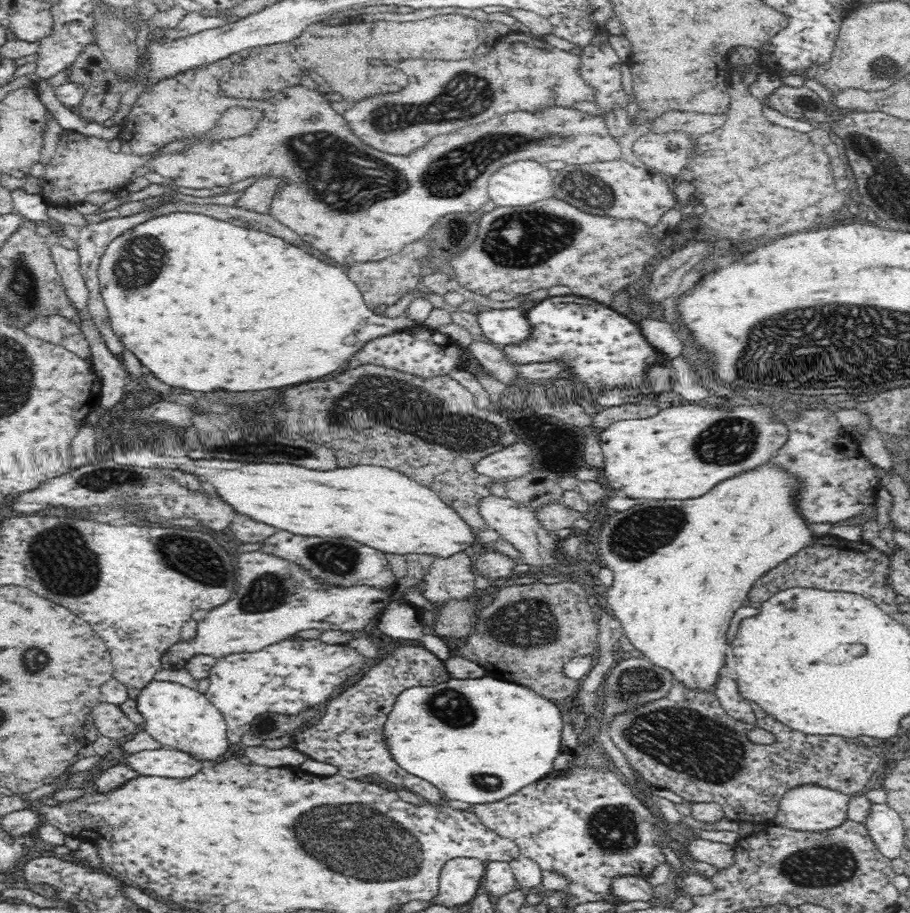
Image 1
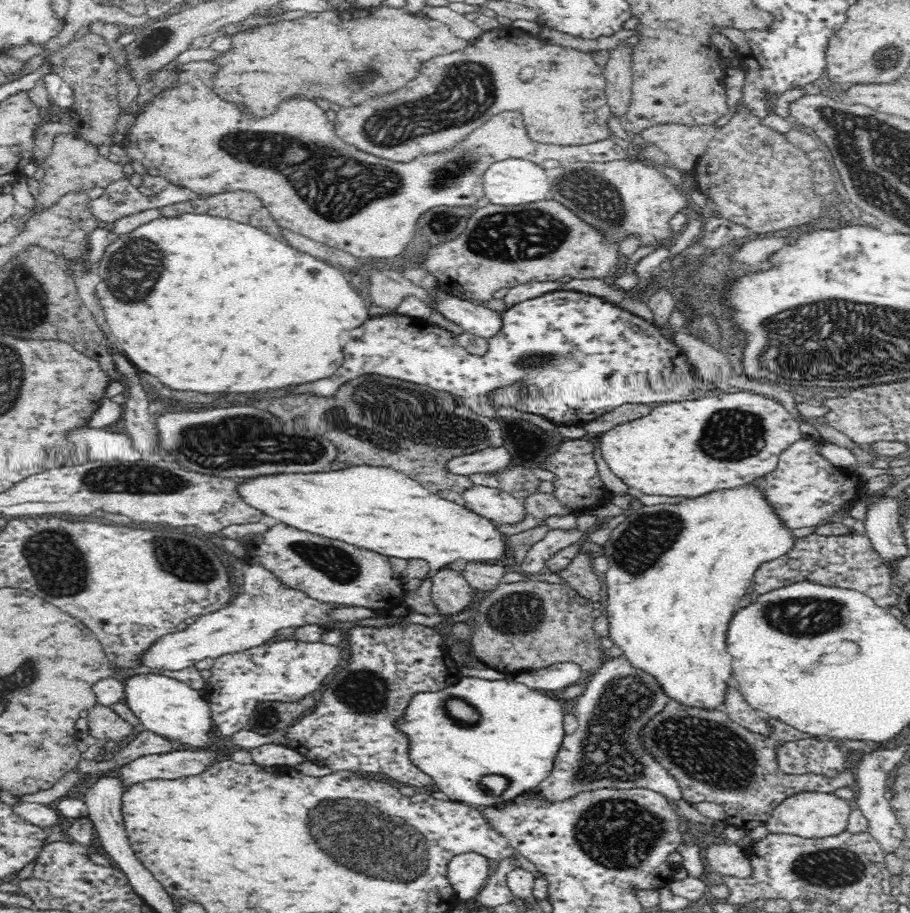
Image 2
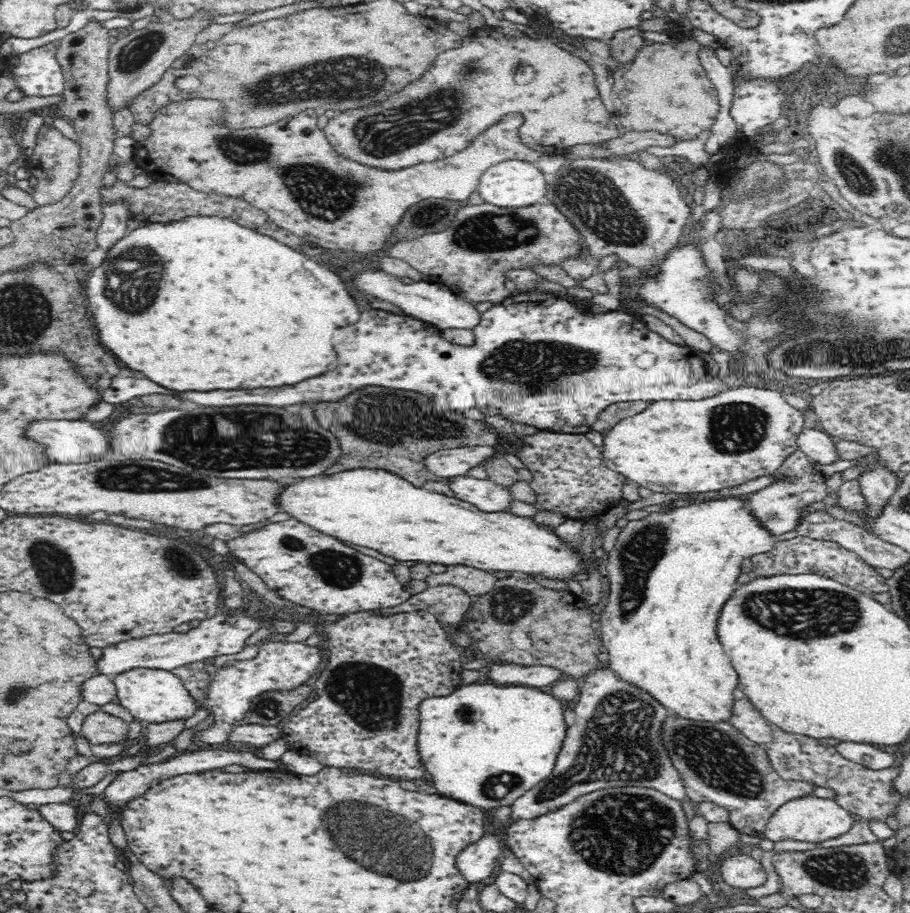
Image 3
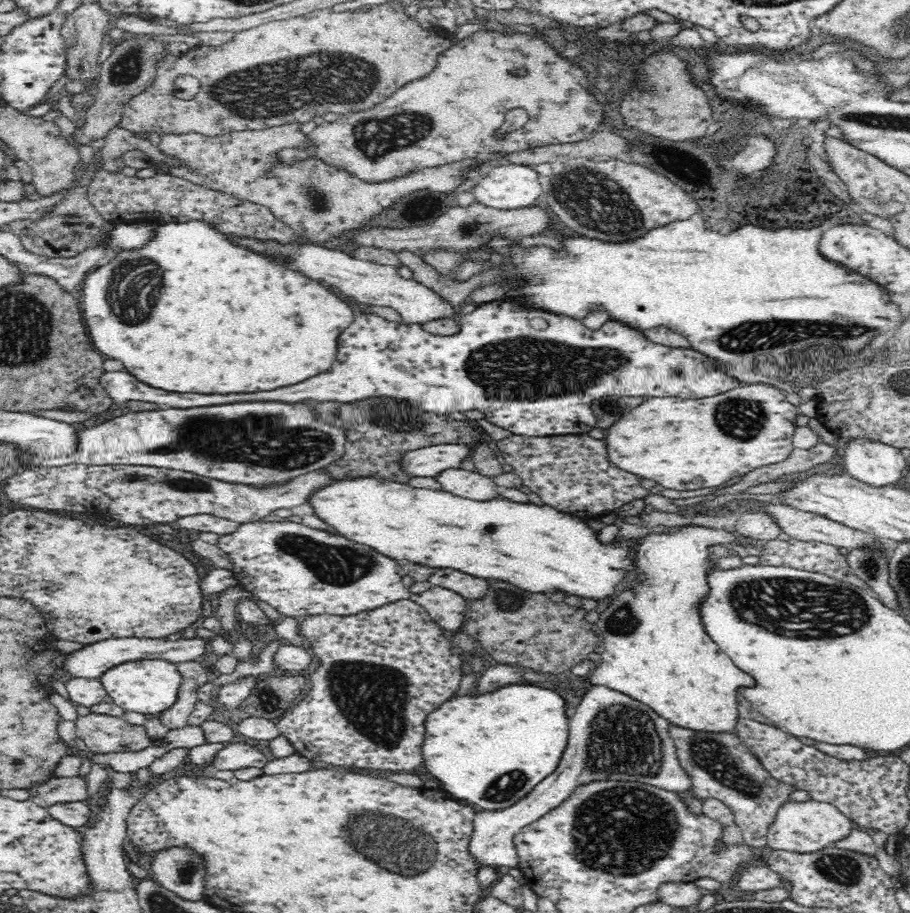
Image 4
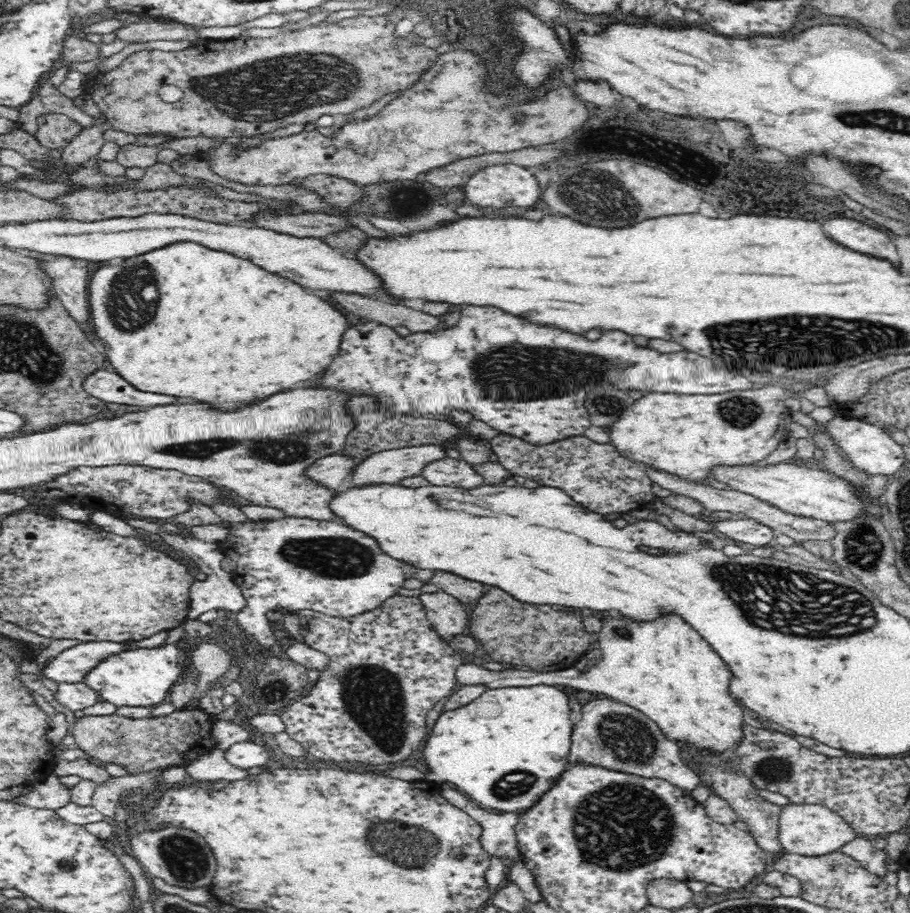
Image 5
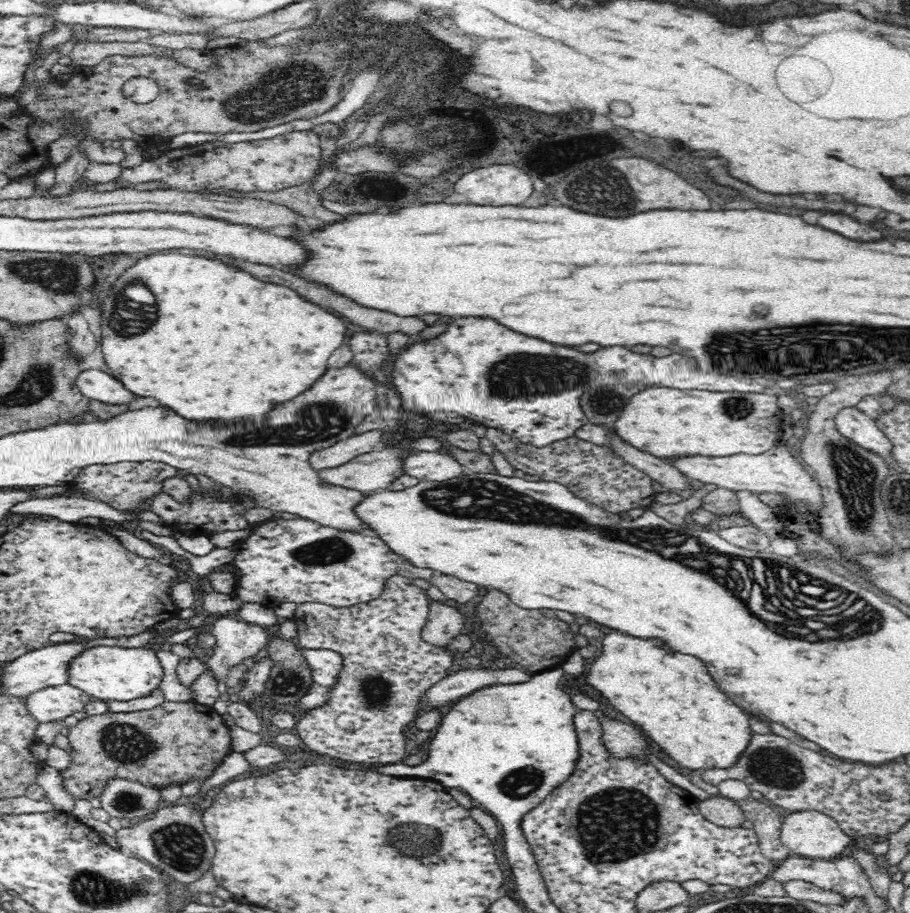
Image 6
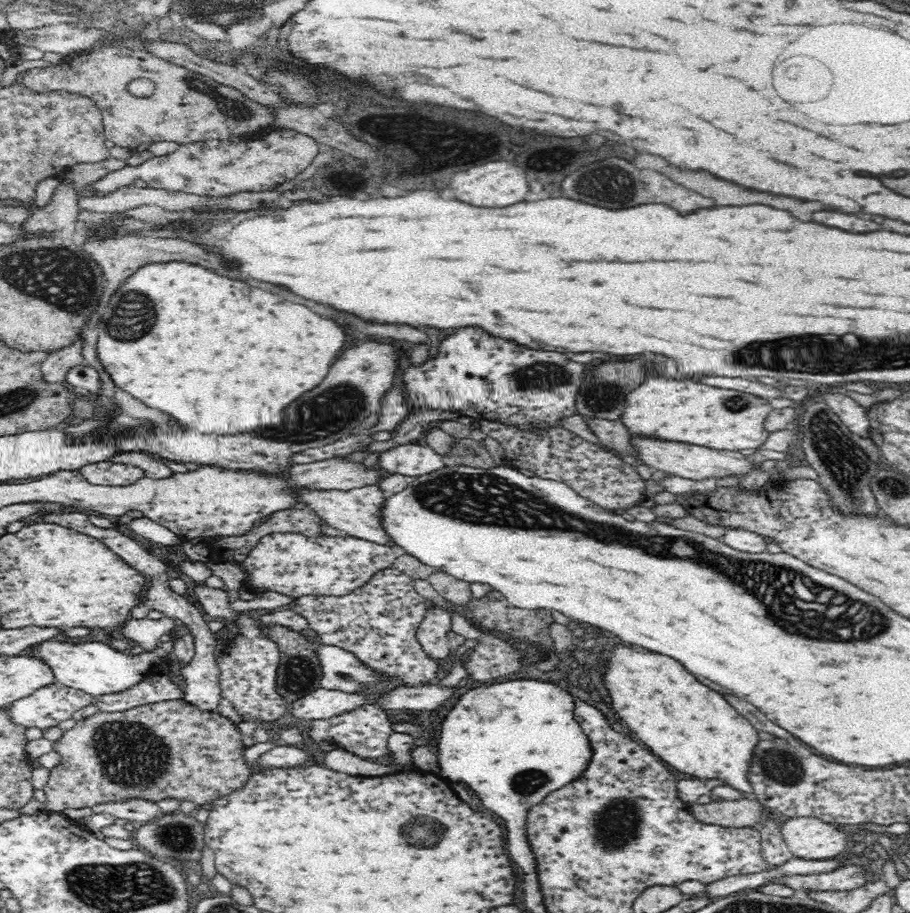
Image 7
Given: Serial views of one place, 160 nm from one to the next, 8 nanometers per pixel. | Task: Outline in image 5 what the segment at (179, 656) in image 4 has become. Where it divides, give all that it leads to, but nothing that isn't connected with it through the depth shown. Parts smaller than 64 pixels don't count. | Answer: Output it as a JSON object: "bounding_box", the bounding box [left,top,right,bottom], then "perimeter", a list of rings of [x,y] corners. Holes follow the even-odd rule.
{"bounding_box":[40,641,138,684],"perimeter":[[[128,641],[82,642],[49,659],[41,670],[40,677],[51,679],[58,684],[83,682],[88,672],[92,672],[98,664],[108,660],[110,656],[128,650],[138,650],[138,648],[134,644],[128,644]]]}

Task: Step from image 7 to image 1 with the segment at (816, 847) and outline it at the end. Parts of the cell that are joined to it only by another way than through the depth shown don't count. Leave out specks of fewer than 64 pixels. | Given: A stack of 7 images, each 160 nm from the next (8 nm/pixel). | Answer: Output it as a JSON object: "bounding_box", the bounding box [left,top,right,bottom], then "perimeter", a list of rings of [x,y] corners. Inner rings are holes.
{"bounding_box":[772,784,849,831],"perimeter":[[[799,784],[789,788],[780,799],[778,812],[772,820],[776,826],[788,826],[793,830],[802,831],[824,831],[830,828],[836,828],[844,824],[848,819],[847,808],[849,798],[847,795],[837,790],[826,788],[819,784]]]}

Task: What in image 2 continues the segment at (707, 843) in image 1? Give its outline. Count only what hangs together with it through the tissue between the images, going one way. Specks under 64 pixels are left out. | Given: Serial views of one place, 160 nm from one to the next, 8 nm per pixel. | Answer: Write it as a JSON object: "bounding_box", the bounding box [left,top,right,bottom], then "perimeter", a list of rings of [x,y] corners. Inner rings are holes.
{"bounding_box":[701,844,751,877],"perimeter":[[[708,844],[701,848],[701,857],[710,870],[723,875],[747,877],[751,873],[743,848],[736,844]]]}

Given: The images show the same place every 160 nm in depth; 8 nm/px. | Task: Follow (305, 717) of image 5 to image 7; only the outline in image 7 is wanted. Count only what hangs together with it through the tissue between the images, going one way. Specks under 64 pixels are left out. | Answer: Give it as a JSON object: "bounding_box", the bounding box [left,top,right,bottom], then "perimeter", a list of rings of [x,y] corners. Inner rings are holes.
{"bounding_box":[291,567,440,761],"perimeter":[[[392,567],[376,572],[366,587],[356,590],[354,594],[336,597],[312,595],[294,600],[294,607],[291,609],[308,620],[308,628],[310,628],[310,632],[314,632],[320,645],[336,646],[351,652],[363,666],[371,668],[379,676],[380,682],[368,684],[364,690],[354,694],[364,695],[364,697],[372,697],[373,695],[382,697],[402,686],[420,687],[438,676],[440,662],[428,655],[416,638],[416,632],[431,605],[424,596],[416,592],[414,581],[410,576],[406,576],[403,572]],[[376,702],[362,703],[362,706],[358,706],[350,712],[322,720],[312,720],[308,738],[314,744],[332,744],[332,746],[338,746],[338,749],[362,758],[372,758],[374,761],[374,758],[384,758],[390,754],[392,748],[389,748],[389,739],[390,734],[394,732],[393,726],[392,718],[385,706]]]}

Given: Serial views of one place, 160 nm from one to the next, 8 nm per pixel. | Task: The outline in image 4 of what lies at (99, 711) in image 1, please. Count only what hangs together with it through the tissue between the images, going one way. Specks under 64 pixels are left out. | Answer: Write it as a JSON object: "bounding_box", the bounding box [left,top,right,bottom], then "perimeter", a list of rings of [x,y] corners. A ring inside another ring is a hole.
{"bounding_box":[75,714,158,754],"perimeter":[[[88,714],[75,720],[75,732],[94,754],[132,752],[158,744],[150,740],[145,726],[130,724],[122,717]]]}

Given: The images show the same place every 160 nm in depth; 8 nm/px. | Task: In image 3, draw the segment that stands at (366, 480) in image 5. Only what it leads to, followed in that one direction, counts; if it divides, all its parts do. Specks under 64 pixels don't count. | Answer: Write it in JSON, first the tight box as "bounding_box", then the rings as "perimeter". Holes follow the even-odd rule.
{"bounding_box":[424,446,496,479],"perimeter":[[[492,446],[462,447],[438,450],[430,454],[424,463],[435,475],[452,479],[465,476],[472,468],[494,457],[496,457],[496,450]]]}

